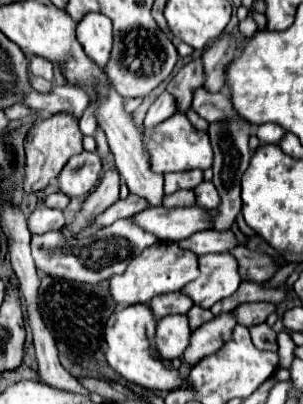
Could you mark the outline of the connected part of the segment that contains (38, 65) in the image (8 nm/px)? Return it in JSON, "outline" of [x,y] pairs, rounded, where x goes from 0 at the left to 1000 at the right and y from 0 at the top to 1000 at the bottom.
{"outline":[[[96,144],[96,173],[116,188],[142,188],[149,198],[175,198],[175,158],[155,158],[155,149]]]}

